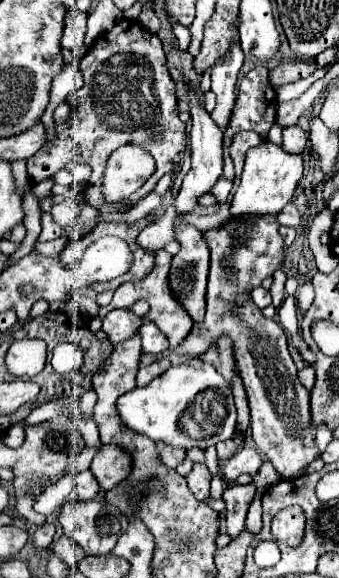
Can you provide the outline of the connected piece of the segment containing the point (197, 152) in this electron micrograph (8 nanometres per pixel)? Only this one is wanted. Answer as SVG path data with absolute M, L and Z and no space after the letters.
M188 87L188 99L190 99L190 115L192 115L192 131L190 131L192 169L184 177L182 189L180 189L180 193L178 193L176 201L174 201L174 207L176 207L178 215L194 211L196 199L206 195L212 189L212 185L218 181L218 177L222 175L222 131L220 131L220 127L216 127L216 123L206 113L206 109L202 107L200 99L196 97L196 93L190 87Z

